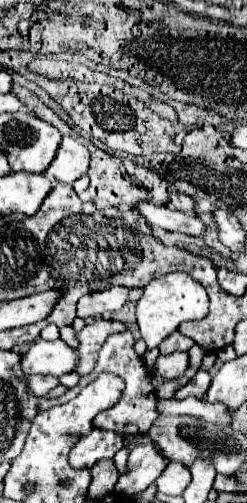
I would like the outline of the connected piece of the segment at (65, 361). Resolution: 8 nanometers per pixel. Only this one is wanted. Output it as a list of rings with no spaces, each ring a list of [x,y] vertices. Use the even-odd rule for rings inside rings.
[[[62,339],[56,341],[34,341],[20,359],[20,367],[26,375],[54,375],[60,377],[64,373],[70,373],[76,363],[76,351],[68,347]]]

